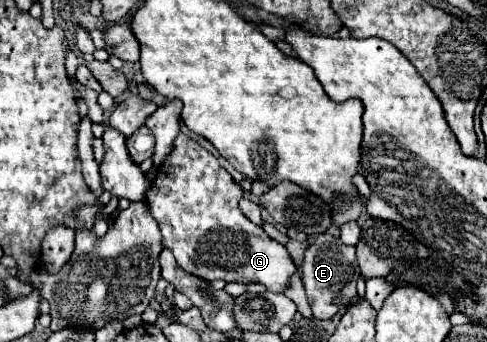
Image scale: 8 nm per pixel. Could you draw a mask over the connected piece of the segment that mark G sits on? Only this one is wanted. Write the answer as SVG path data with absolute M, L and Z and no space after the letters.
M179 133L173 141L173 151L165 157L163 165L157 169L157 175L147 191L145 203L149 205L151 215L159 223L163 235L163 247L171 249L177 259L177 265L187 273L193 273L205 281L237 281L237 283L261 283L267 291L285 293L289 289L289 281L295 275L297 267L285 245L271 239L259 225L251 223L239 211L239 199L243 197L243 189L235 183L235 179L219 165L217 157L203 149L197 141L189 139L185 133Z

